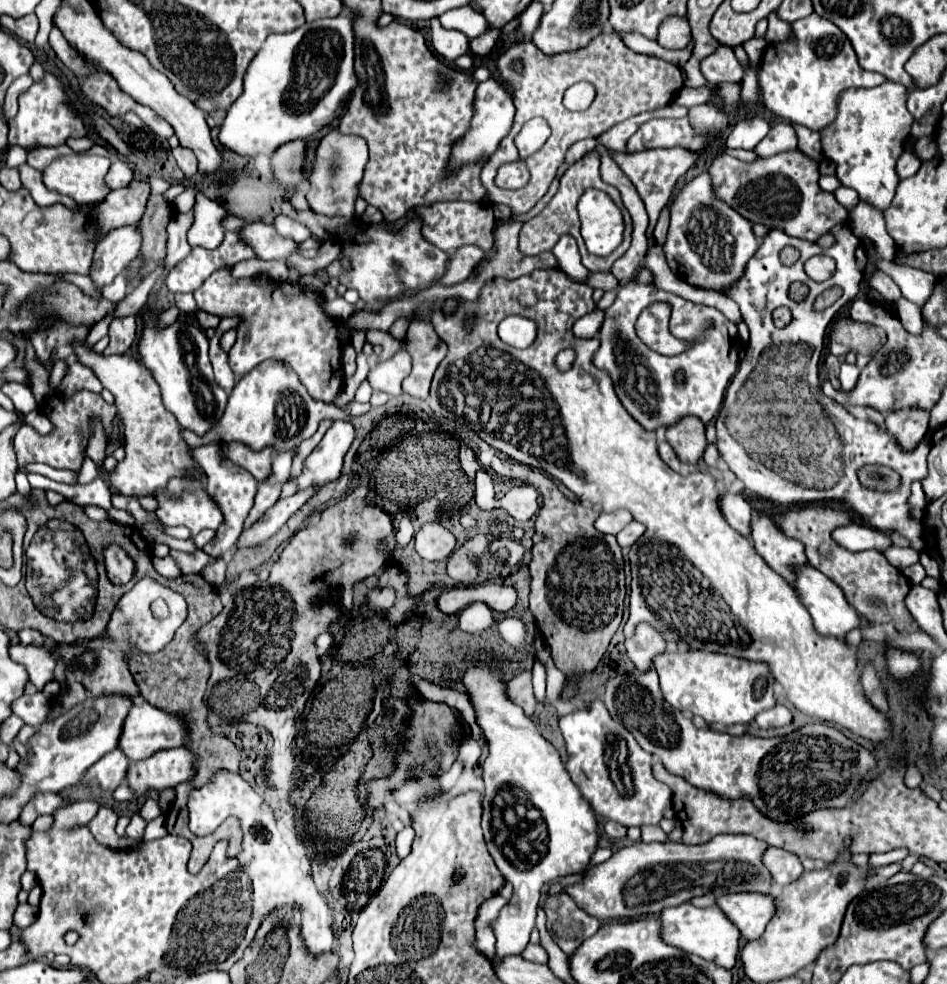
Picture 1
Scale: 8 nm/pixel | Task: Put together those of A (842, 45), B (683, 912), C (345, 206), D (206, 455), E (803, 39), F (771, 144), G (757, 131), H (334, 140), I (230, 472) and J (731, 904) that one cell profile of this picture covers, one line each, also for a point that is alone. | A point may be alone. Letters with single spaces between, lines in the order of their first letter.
A E
B
C H
D I
F
G
J

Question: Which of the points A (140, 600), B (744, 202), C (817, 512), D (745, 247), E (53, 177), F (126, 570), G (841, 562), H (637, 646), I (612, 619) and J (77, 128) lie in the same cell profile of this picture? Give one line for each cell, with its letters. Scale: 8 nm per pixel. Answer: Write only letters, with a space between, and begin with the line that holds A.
A
B
C G
D
E
F
H
I
J

